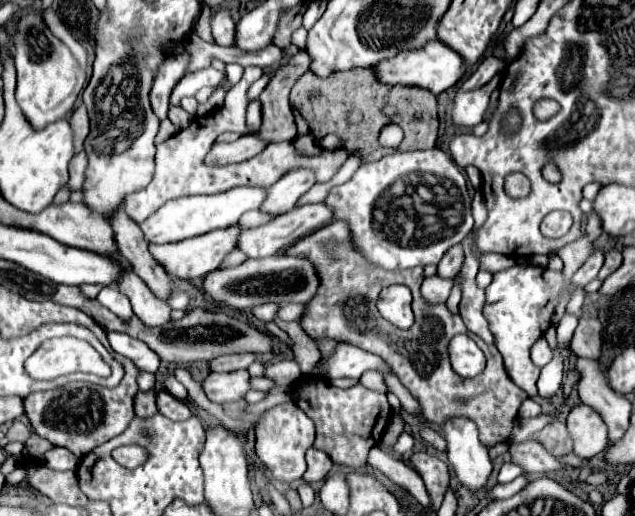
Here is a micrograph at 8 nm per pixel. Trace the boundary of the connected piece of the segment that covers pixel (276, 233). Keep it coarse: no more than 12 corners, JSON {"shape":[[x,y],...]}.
{"shape":[[324,203],[294,207],[242,231],[242,251],[262,259],[332,221]]}

